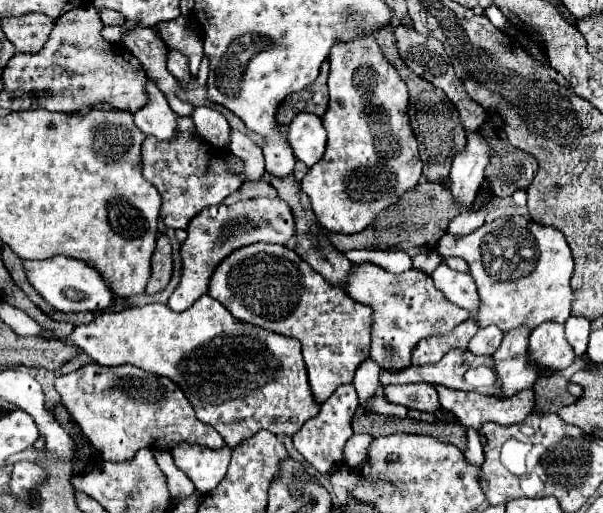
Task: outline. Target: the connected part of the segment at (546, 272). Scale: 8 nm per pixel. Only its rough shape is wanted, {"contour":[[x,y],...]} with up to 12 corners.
{"contour":[[499,218],[437,252],[467,260],[477,322],[571,316],[573,256],[553,226]]}

